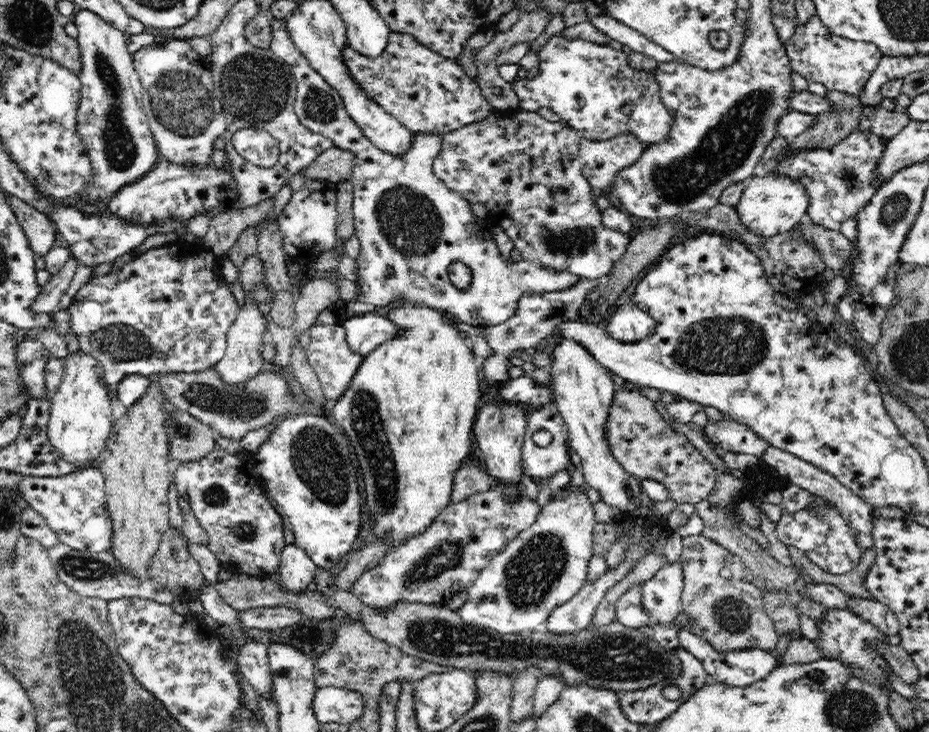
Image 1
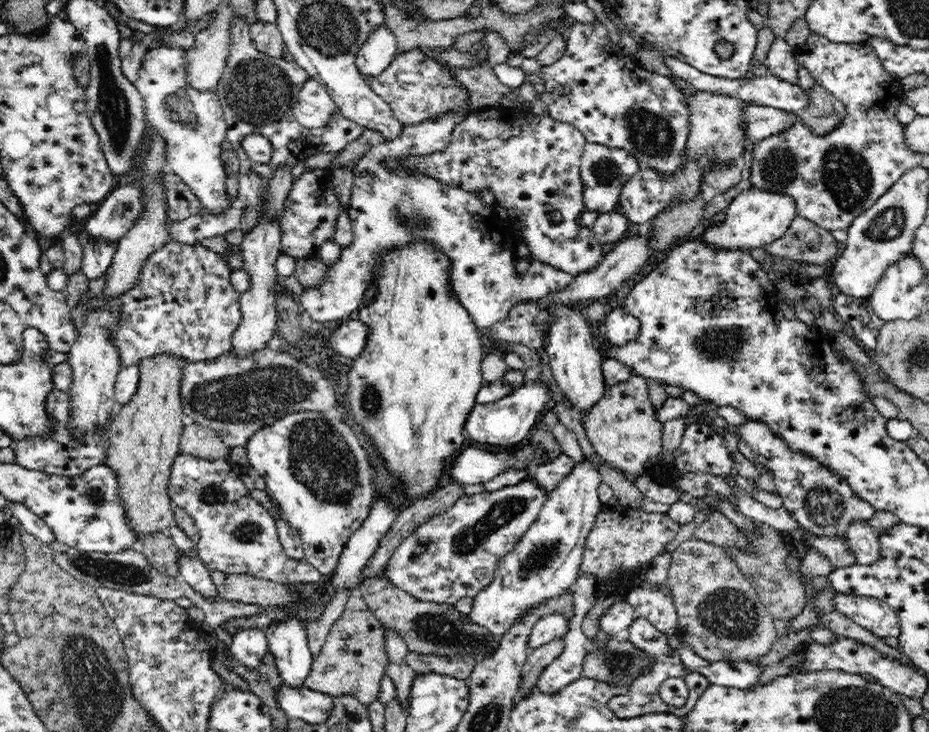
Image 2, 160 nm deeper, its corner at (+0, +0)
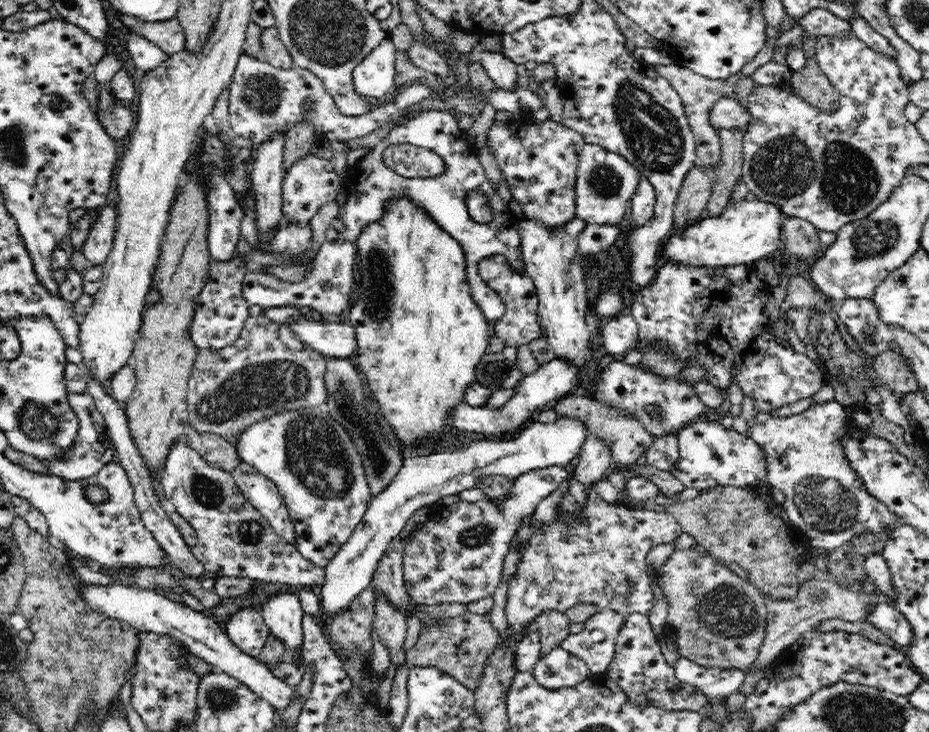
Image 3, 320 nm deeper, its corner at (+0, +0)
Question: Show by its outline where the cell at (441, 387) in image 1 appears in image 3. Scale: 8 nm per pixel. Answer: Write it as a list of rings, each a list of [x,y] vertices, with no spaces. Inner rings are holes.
[[[406,195],[390,199],[385,204],[385,211],[380,220],[373,223],[368,223],[358,235],[357,240],[358,258],[357,274],[359,275],[359,283],[356,288],[356,301],[353,302],[350,309],[349,318],[346,318],[346,323],[355,329],[355,337],[357,338],[358,348],[358,368],[366,374],[368,378],[368,386],[374,392],[376,402],[380,404],[380,410],[386,418],[386,422],[396,430],[396,436],[408,444],[408,446],[418,446],[424,444],[426,440],[438,440],[440,436],[446,434],[448,426],[448,412],[456,408],[460,403],[464,402],[464,390],[477,382],[476,369],[481,362],[481,357],[484,353],[489,351],[490,337],[492,335],[492,324],[484,318],[484,313],[480,311],[480,307],[472,300],[470,289],[468,288],[468,281],[465,274],[465,256],[460,243],[456,242],[452,236],[448,235],[446,230],[440,228],[432,217],[418,207],[412,199],[408,199]]]

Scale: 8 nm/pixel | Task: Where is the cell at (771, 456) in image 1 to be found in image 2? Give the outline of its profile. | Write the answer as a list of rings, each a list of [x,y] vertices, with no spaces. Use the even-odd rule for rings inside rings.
[[[855,521],[849,525],[845,535],[856,562],[860,565],[872,564],[880,554],[879,535],[872,530],[870,522]]]

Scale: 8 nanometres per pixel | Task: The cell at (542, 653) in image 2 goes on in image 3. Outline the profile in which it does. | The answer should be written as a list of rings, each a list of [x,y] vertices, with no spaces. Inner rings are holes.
[[[546,611],[535,620],[535,626],[539,629],[541,640],[540,660],[571,633],[569,620],[565,613],[560,611]]]

